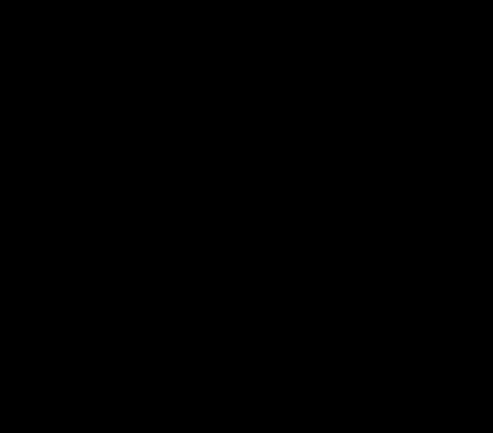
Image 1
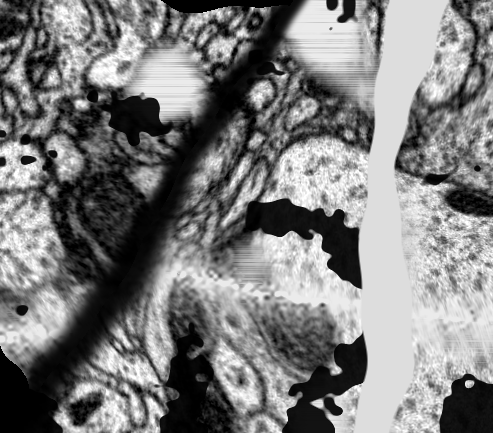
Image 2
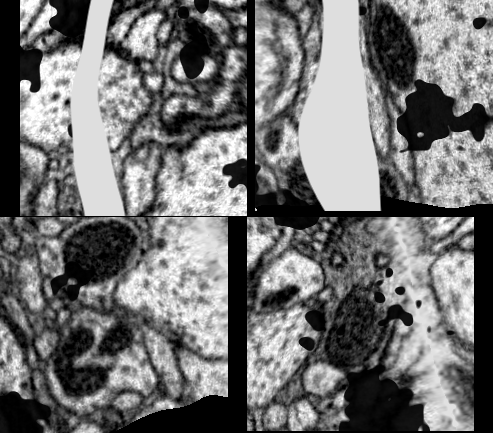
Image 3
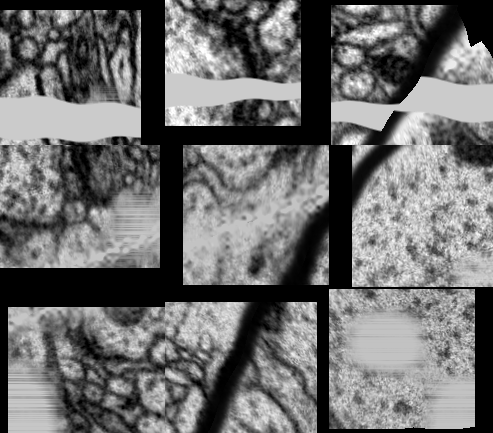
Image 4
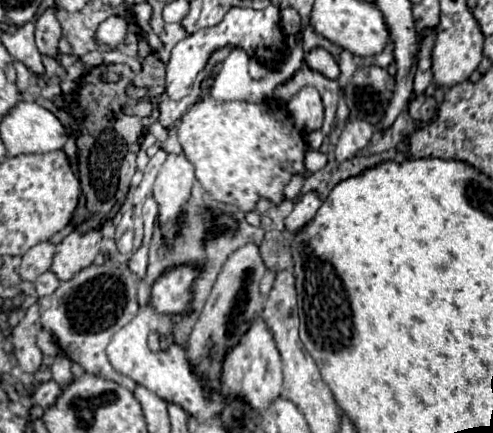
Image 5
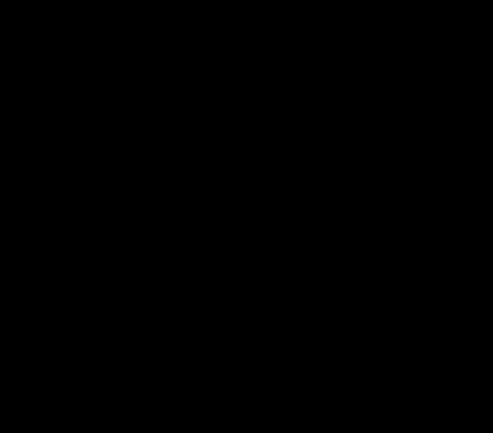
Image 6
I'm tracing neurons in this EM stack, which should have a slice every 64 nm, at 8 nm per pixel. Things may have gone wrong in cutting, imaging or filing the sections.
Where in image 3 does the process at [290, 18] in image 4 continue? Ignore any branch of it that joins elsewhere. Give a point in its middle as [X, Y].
[142, 42]

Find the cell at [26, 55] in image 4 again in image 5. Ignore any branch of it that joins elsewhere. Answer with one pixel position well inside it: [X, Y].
[22, 45]

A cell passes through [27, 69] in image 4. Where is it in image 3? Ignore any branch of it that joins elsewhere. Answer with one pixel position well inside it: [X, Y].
[294, 277]

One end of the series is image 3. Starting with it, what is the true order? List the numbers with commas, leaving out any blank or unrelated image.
3, 5, 2, 4

